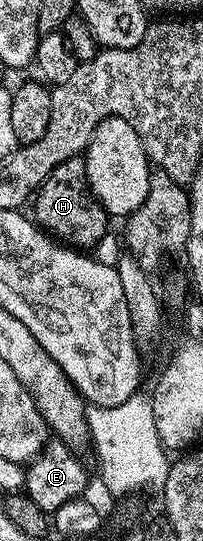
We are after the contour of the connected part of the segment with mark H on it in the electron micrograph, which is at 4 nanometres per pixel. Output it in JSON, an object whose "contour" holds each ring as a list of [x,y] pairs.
{"contour":[[[83,157],[61,161],[61,165],[57,165],[57,169],[53,169],[49,177],[45,177],[45,181],[34,196],[34,203],[34,222],[56,240],[75,249],[94,249],[101,241],[101,237],[109,233],[109,216],[90,189],[86,161]]]}

